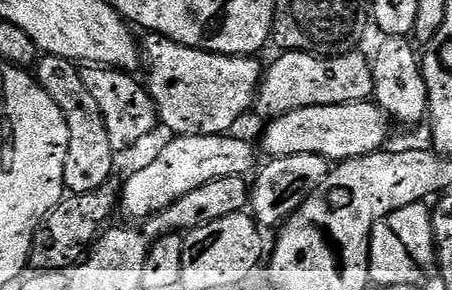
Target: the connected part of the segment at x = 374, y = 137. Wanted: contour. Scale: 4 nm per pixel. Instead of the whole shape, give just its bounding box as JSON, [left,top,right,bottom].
[259,100,391,163]

